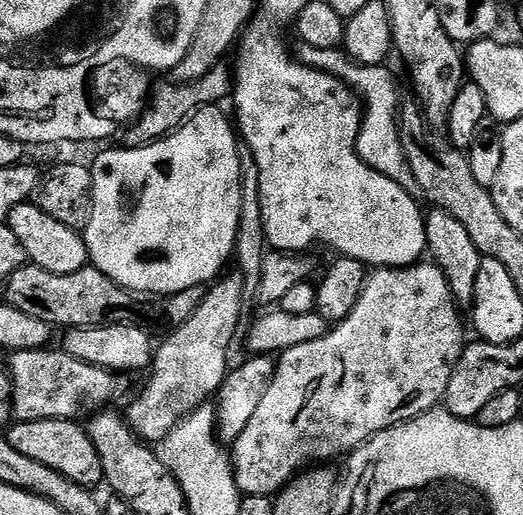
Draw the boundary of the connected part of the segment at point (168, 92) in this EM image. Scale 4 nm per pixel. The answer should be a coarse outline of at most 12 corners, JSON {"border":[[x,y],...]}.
{"border":[[220,63],[195,84],[167,82],[158,105],[121,133],[146,148],[178,131],[199,108],[233,95],[233,71]]}

